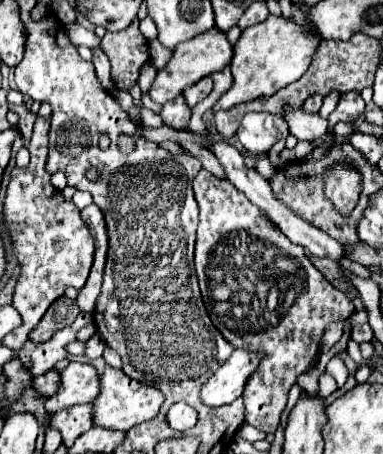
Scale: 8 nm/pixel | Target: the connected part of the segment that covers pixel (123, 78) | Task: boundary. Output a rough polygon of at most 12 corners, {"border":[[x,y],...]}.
{"border":[[138,19],[106,33],[102,51],[112,81],[130,91],[144,63],[148,41]]}

